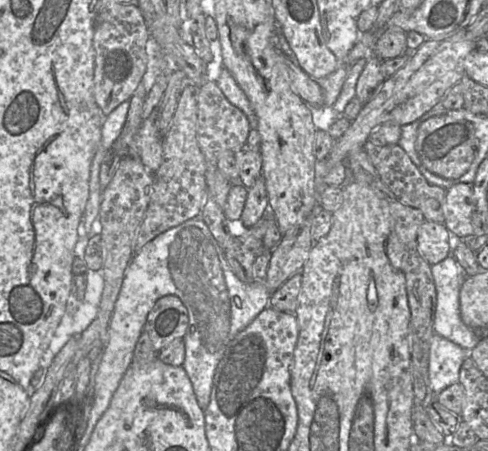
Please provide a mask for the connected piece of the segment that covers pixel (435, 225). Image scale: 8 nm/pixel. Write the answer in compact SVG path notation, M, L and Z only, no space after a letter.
M424 220L417 231L417 249L430 264L444 260L450 252L450 232L443 223Z

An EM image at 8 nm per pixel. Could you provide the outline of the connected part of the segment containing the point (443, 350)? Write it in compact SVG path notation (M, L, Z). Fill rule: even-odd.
M434 334L429 347L429 382L435 395L458 383L459 371L469 352L454 342Z

